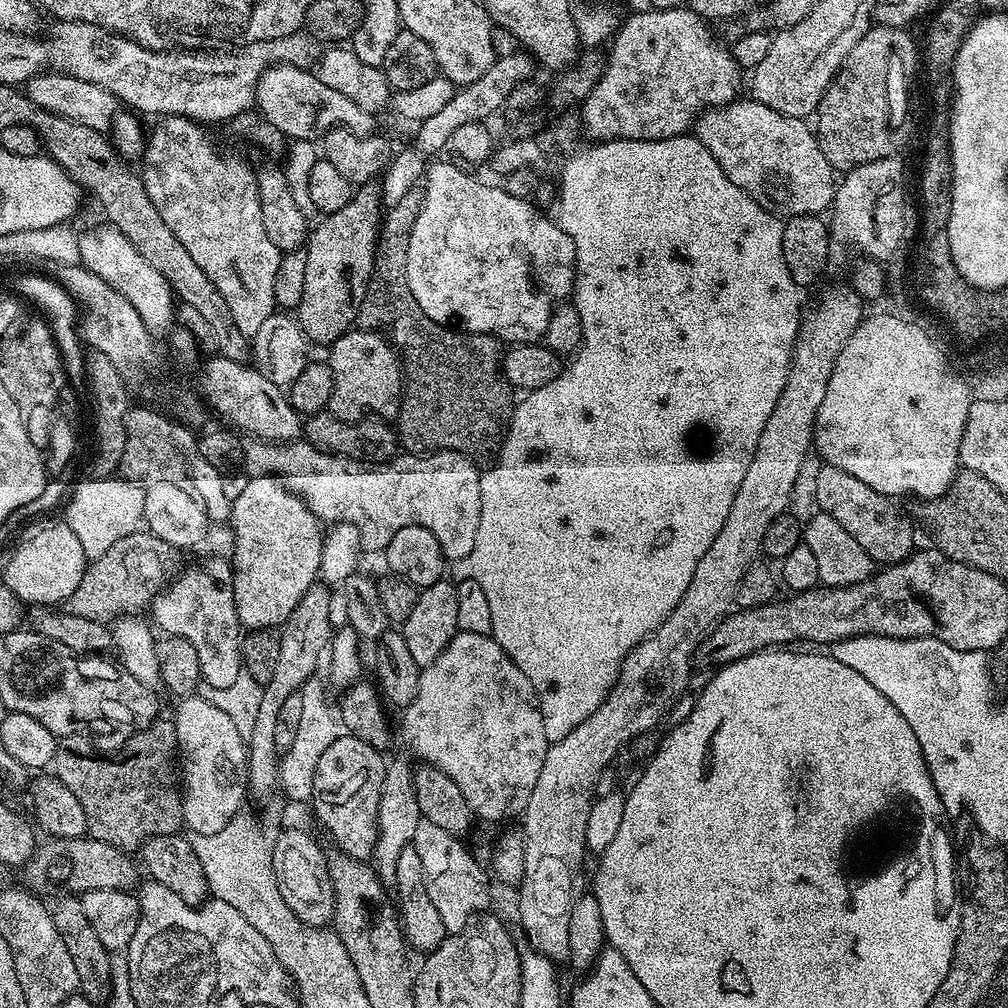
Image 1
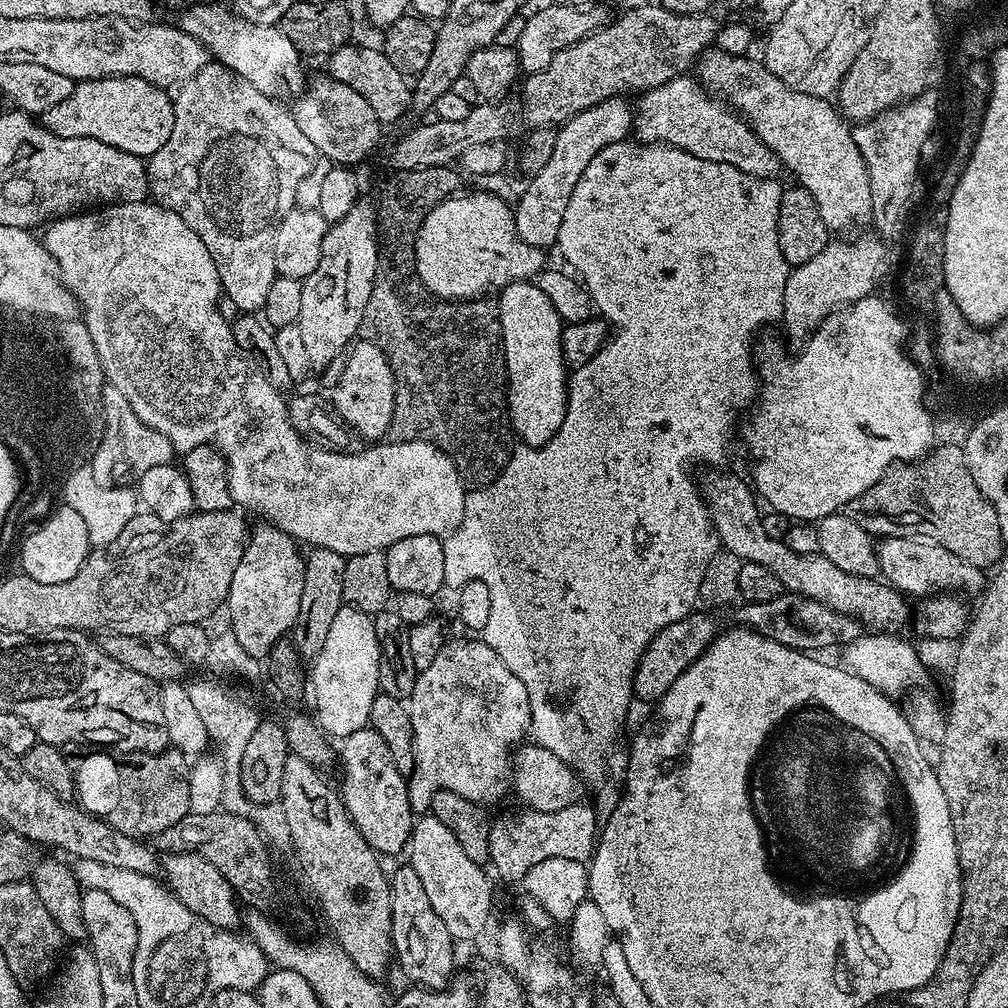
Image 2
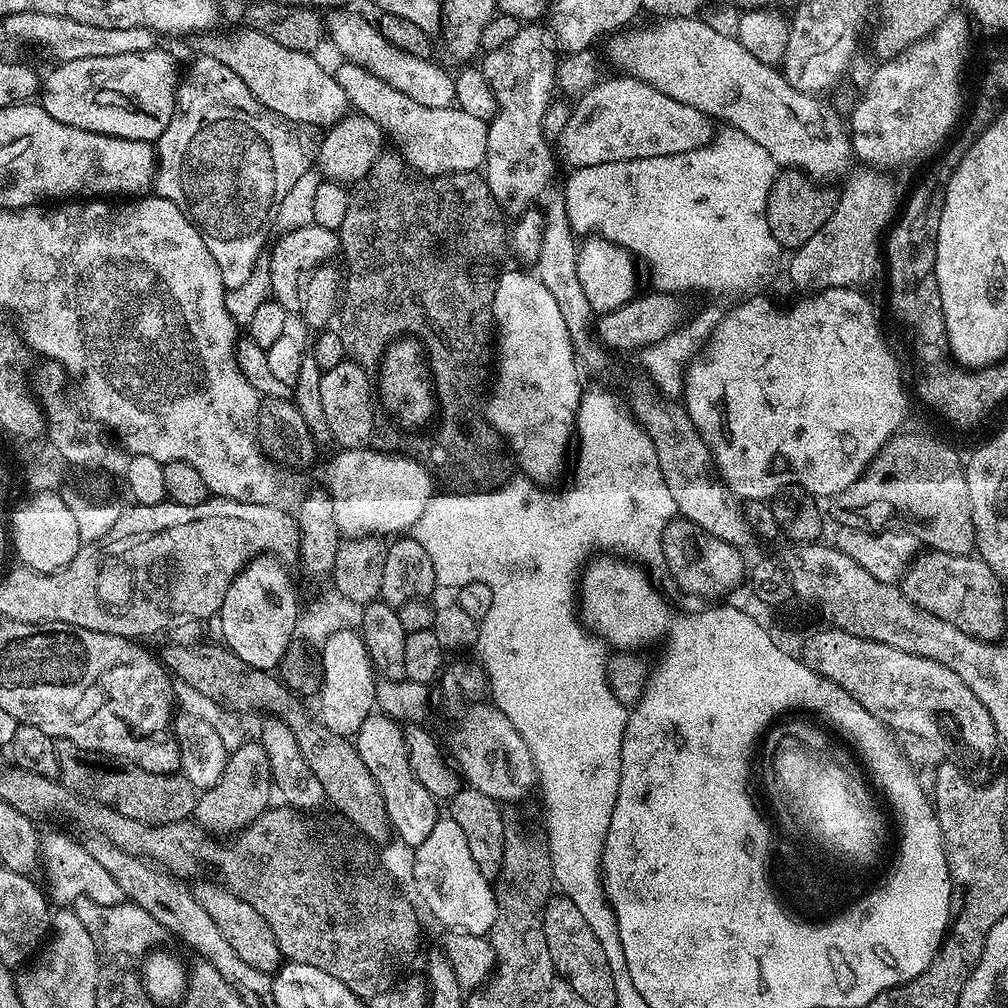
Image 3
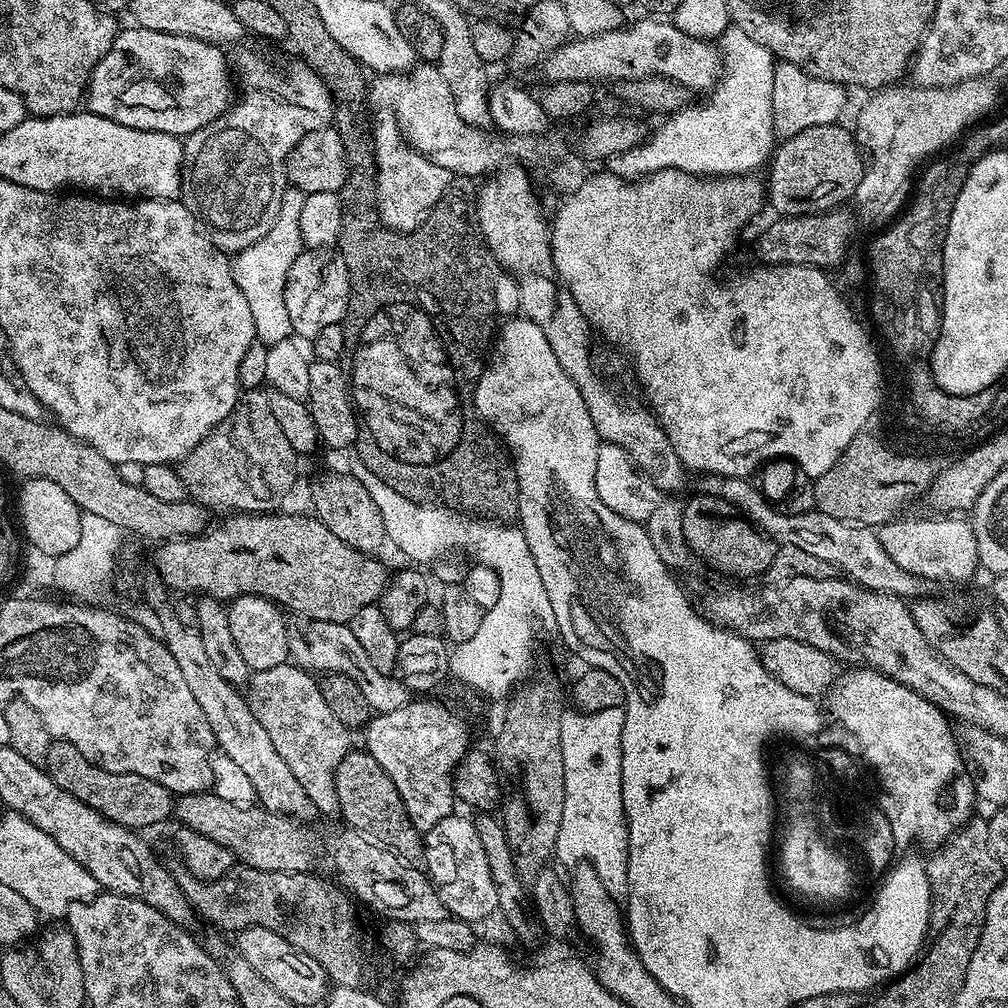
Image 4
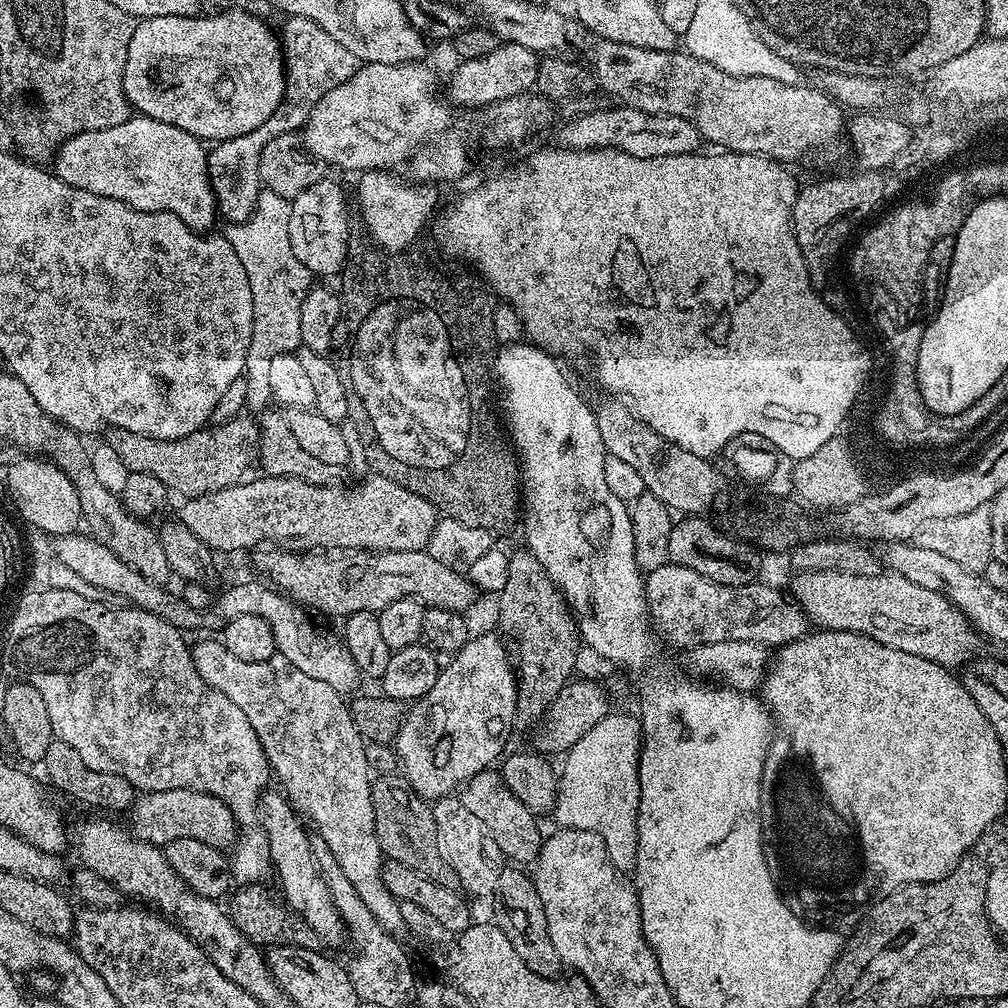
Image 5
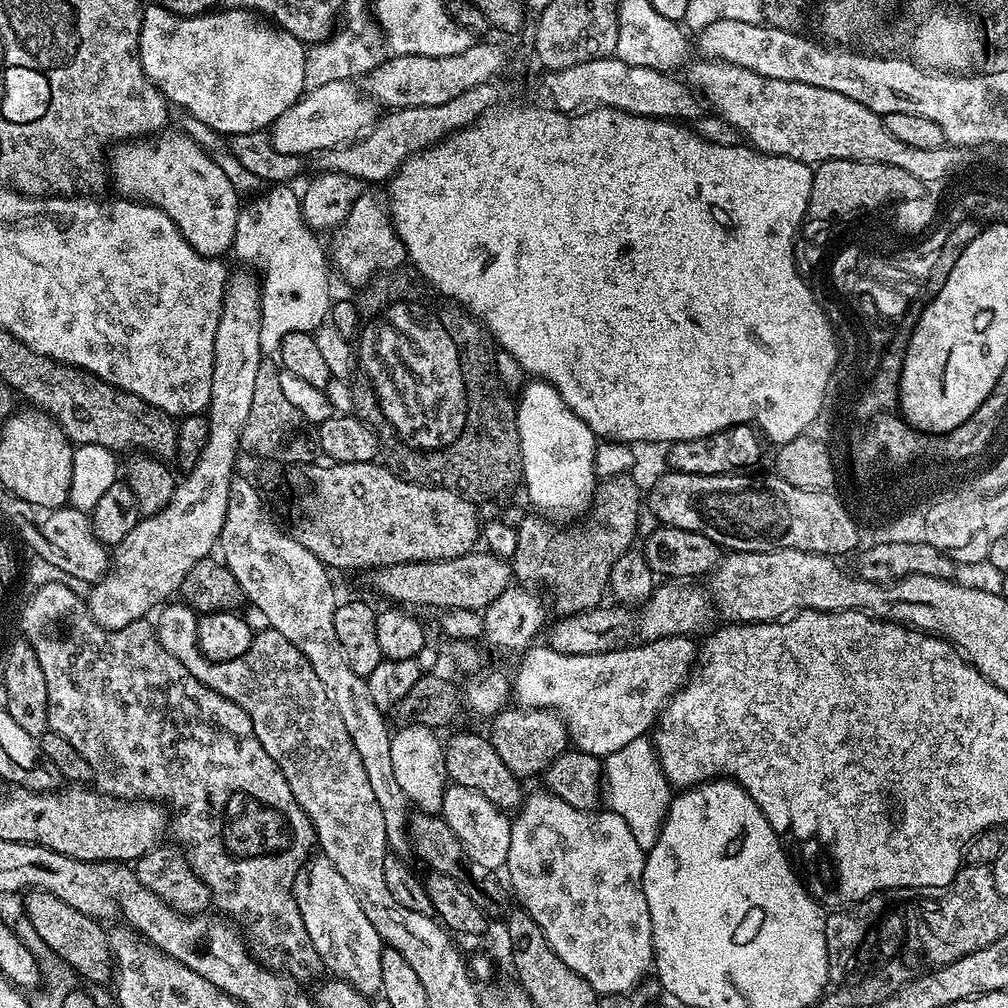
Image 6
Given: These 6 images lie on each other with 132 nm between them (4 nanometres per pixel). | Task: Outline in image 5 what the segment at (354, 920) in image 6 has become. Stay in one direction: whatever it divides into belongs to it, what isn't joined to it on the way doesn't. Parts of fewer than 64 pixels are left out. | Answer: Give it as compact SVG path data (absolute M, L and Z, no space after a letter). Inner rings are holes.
M265 790L260 794L258 820L268 839L275 875L277 877L280 875L280 884L284 887L282 899L289 909L307 924L310 930L314 930L316 939L321 945L344 944L346 940L345 924L332 901L331 891L323 880L323 874L319 872L315 863L309 833L304 833L305 825L283 791L272 791Z

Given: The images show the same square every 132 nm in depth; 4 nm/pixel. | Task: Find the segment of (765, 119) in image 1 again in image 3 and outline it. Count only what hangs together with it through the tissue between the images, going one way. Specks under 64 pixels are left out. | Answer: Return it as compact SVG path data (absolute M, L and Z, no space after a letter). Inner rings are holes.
M623 74L617 80L604 80L592 85L575 102L566 128L558 139L558 156L568 163L569 169L598 166L602 162L626 162L638 158L662 158L670 154L682 154L709 143L710 131L707 117L693 106L683 105L652 86Z

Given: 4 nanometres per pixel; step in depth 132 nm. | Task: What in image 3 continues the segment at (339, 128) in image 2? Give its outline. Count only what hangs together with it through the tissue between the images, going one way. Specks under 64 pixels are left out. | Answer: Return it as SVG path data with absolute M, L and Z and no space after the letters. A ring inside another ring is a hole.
M245 27L243 31L232 32L229 36L197 35L196 52L225 63L242 78L262 106L293 124L331 126L346 115L350 108L348 96L342 86L338 86L335 75L315 60L315 55L286 50L286 46L274 42L274 38L266 38L266 34L258 34L253 28Z

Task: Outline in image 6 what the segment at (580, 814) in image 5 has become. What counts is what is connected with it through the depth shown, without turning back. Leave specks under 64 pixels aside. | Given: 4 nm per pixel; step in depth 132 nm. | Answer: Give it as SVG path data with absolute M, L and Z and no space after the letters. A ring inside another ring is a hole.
M651 763L643 768L607 765L602 778L602 796L606 804L608 800L607 807L624 819L634 838L638 838L638 846L646 850L652 848L656 844L656 839L660 837L660 827L668 815L668 805L671 804L674 795L674 789L664 777L664 771L660 769L659 763Z

